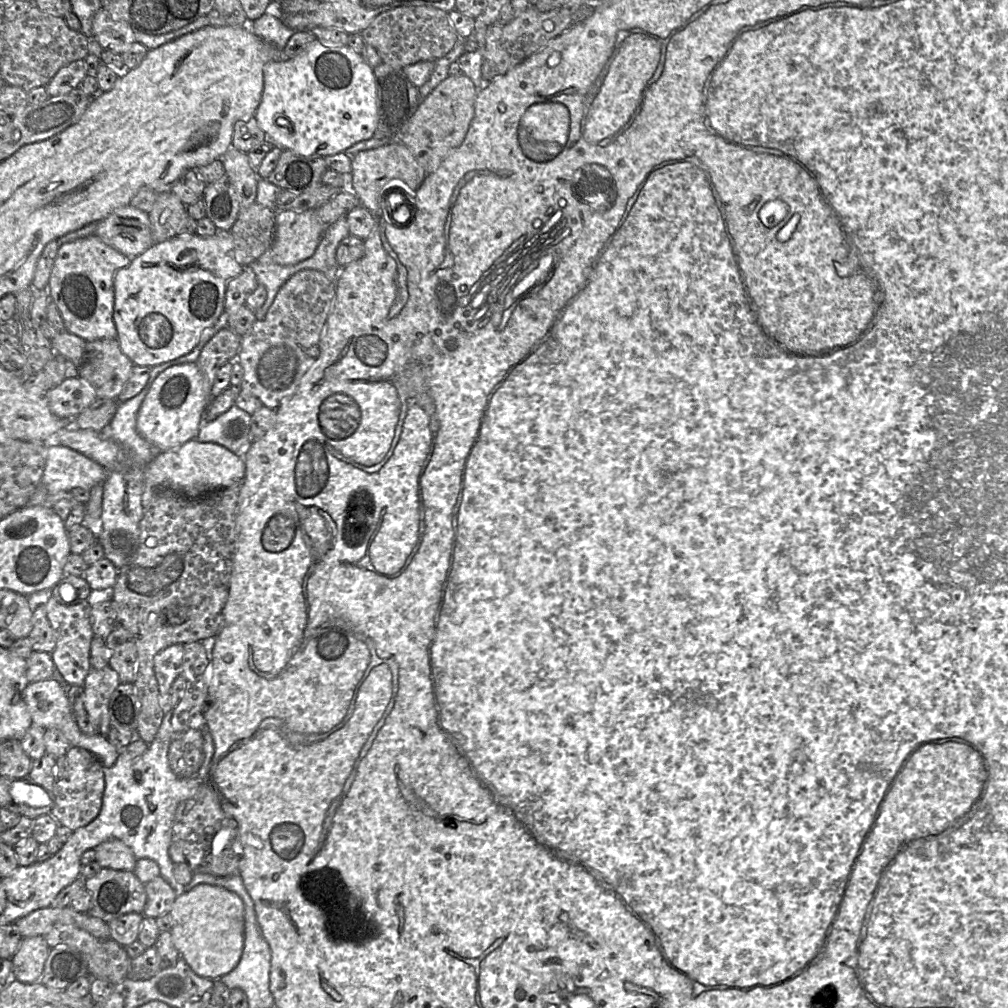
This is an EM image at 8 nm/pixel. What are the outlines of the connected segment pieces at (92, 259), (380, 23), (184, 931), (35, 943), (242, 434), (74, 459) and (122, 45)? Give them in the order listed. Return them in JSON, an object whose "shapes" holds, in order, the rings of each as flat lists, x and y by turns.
{"shapes":[[[95,234,66,242,59,247,50,274,48,294,60,311,68,332,86,342,117,338,113,321,114,275,117,270,128,266,130,261,130,257,106,244]],[[405,5,384,11,375,17,360,34,366,44,377,50,382,62,399,67,419,61,436,61,450,52,459,41,463,41,457,35,447,12,426,5]],[[198,884,176,897,169,914,173,944,193,972,216,980,235,968,244,945,244,904,236,893,219,886]],[[44,936,22,938,19,948,11,958,12,979,27,984,38,982,50,949]],[[233,405,214,420,205,421,196,440,218,444,243,458,251,444,250,418,251,415]],[[65,446,46,447,47,458,40,486,44,487,48,494,56,494,61,491,69,492,73,488,90,490,97,484,103,484,108,473,101,465,89,459,85,455]],[[100,8,93,18,93,37,103,50,123,54,135,41,134,31,124,21,115,20]]]}

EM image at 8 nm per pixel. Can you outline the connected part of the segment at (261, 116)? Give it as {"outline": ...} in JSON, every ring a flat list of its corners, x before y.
{"outline":[[315,39,301,54,296,57,281,61,268,62,263,67,263,91,261,101,257,107,254,117,259,128,265,133,265,142,272,143,274,147,278,147,282,150,291,150,294,153,303,156,327,157,335,155,344,152,346,149,360,141,372,138,377,126,377,116,378,94,373,68,365,62,361,54,355,52,348,45,329,46]]}

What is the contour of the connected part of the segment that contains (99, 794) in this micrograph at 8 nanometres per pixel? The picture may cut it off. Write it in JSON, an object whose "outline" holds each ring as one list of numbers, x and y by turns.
{"outline":[[71,746,65,757,64,775,55,781,52,791,48,792,53,800,49,814,59,825,74,831,89,824,100,812,105,789,104,767,92,753,80,747]]}

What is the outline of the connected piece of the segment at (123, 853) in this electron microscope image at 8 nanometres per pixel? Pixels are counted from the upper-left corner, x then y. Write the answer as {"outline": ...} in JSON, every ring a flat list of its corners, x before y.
{"outline":[[119,839,104,841,94,848,97,863,102,868,133,872,137,858,132,849]]}

